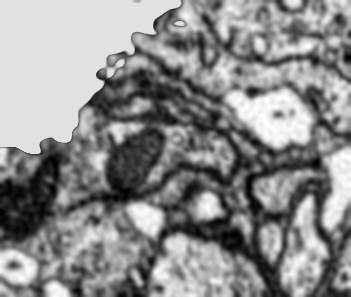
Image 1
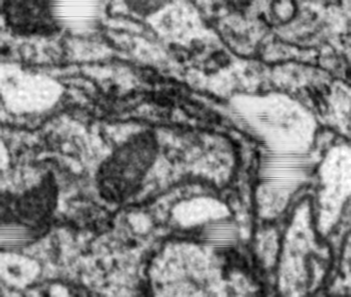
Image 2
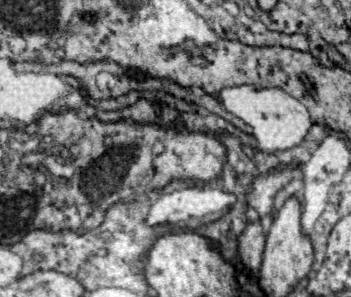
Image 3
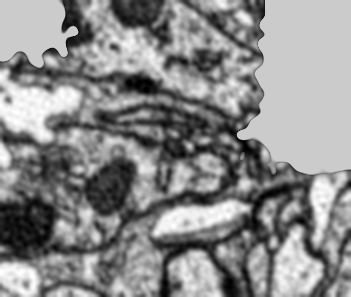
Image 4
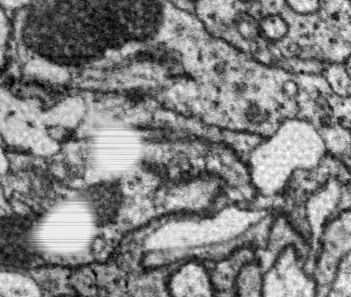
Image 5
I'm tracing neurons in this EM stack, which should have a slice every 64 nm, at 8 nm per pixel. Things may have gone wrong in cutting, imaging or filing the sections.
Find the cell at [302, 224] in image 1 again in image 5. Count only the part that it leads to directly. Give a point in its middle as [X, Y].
[288, 294]

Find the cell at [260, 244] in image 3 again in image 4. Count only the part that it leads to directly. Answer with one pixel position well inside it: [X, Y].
[258, 261]

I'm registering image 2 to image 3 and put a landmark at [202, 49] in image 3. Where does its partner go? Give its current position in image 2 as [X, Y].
[214, 58]

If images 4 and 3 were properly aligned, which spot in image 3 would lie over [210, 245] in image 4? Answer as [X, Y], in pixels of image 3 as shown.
[201, 233]

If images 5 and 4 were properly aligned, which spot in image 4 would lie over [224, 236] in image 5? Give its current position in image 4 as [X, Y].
[227, 224]

